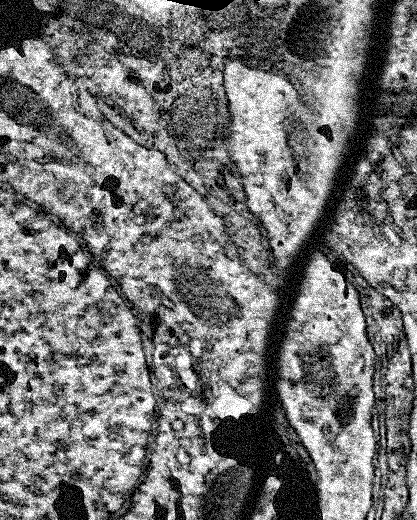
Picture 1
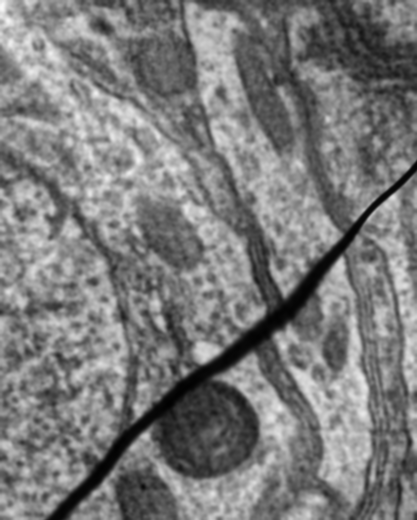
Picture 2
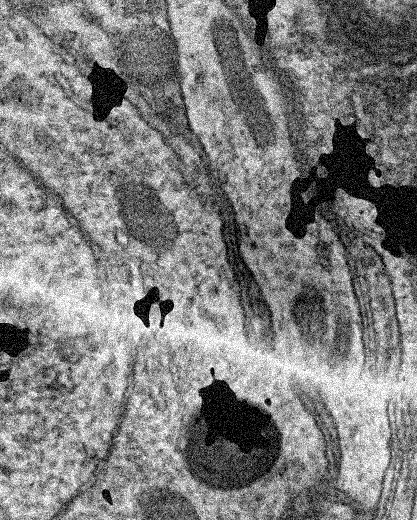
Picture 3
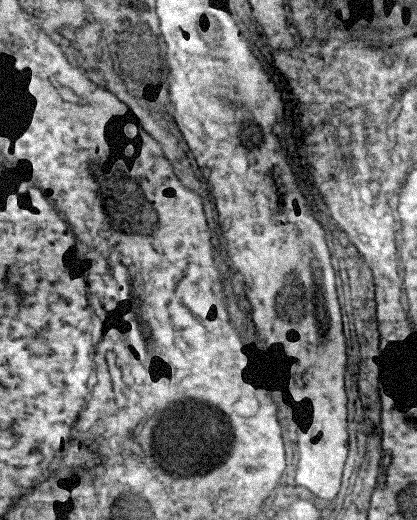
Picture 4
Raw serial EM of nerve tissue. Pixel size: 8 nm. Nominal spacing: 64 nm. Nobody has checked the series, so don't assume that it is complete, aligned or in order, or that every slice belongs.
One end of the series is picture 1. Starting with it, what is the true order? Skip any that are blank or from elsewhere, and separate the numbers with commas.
1, 2, 3, 4

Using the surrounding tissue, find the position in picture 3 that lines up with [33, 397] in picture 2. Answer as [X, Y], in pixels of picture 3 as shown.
[35, 391]

